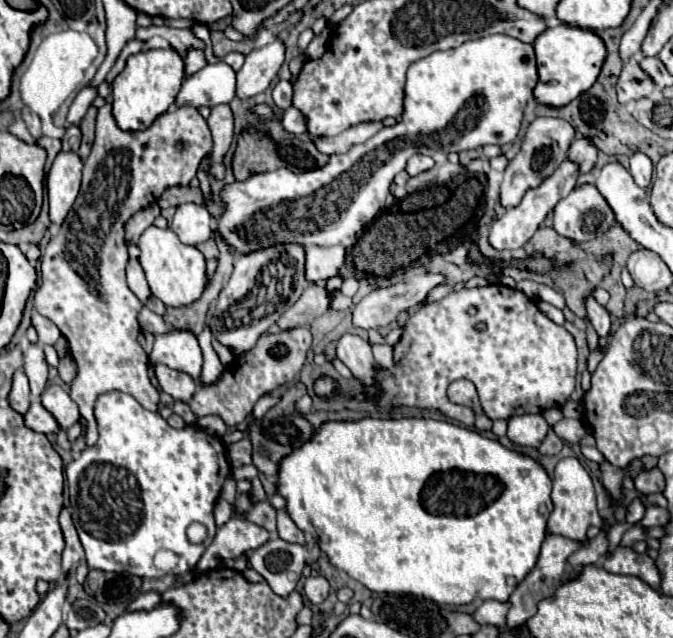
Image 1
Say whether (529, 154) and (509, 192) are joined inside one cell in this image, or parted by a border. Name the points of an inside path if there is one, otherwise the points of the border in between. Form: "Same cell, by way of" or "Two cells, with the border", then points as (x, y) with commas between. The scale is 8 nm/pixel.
Same cell, by way of (508, 176), (508, 191)

